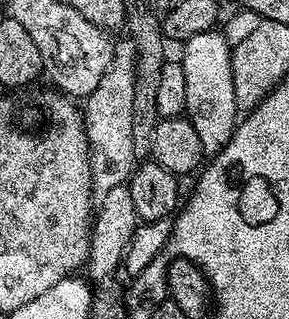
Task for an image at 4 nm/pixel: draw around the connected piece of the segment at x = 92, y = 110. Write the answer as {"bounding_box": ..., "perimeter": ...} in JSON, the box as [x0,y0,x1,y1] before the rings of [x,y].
{"bounding_box":[82,42,137,198],"perimeter":[[[130,42],[114,49],[111,64],[105,70],[101,82],[97,82],[97,90],[86,97],[82,105],[83,125],[87,131],[87,155],[91,157],[91,186],[96,197],[102,198],[113,190],[113,186],[127,184],[137,164],[133,150],[133,90],[135,89],[135,46]]]}

